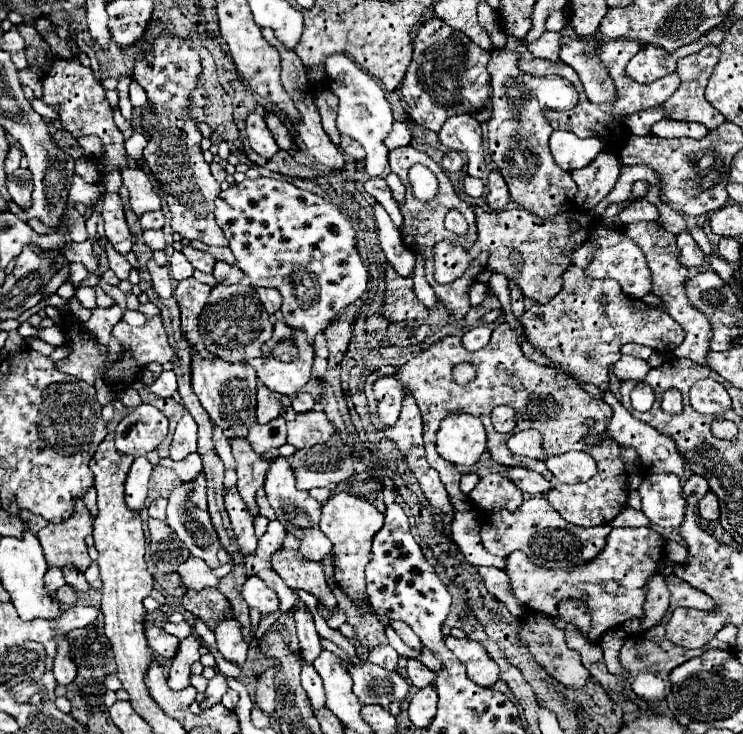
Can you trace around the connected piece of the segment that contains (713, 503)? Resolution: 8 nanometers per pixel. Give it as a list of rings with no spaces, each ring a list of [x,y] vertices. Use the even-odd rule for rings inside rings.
[[[708,491],[708,493],[698,501],[698,513],[700,513],[700,517],[710,519],[710,521],[714,521],[714,519],[720,517],[718,499],[716,499],[716,495],[714,495],[712,491]]]

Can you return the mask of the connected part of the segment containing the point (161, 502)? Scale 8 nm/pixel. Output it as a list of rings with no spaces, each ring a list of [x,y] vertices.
[[[154,499],[148,507],[150,517],[156,517],[160,521],[166,521],[166,499]]]

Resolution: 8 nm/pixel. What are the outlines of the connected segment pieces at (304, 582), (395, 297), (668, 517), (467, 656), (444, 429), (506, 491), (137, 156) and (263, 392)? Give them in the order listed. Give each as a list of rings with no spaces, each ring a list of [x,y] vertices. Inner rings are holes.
[[[280,549],[272,555],[272,567],[290,589],[294,589],[294,591],[302,589],[302,591],[314,595],[328,609],[336,607],[336,599],[330,591],[330,587],[326,585],[324,569],[320,563],[312,563],[312,561],[304,559],[298,551]]]
[[[388,265],[386,269],[386,297],[384,297],[384,305],[382,305],[382,315],[390,321],[406,321],[406,319],[414,319],[414,321],[424,321],[429,312],[422,304],[412,289],[412,277],[404,279],[400,275],[396,275],[392,271],[392,267]]]
[[[648,475],[638,489],[642,513],[658,527],[680,527],[686,513],[682,483],[676,475]]]
[[[446,635],[444,643],[466,665],[468,677],[480,687],[492,687],[498,681],[498,665],[480,643],[472,639],[456,639],[452,635]]]
[[[468,413],[448,415],[438,429],[438,453],[458,467],[474,467],[486,451],[486,431],[478,417]]]
[[[490,473],[480,479],[480,483],[474,487],[474,491],[468,495],[468,499],[482,511],[516,511],[520,507],[522,491],[506,477],[498,473]]]
[[[134,131],[134,135],[132,135],[130,139],[124,141],[126,155],[138,163],[138,169],[144,167],[144,163],[142,163],[142,161],[144,161],[144,157],[142,157],[142,149],[146,147],[146,143],[148,143],[148,139],[146,139],[146,135],[144,135],[142,131]]]
[[[258,387],[258,405],[256,405],[256,417],[258,423],[268,423],[272,419],[280,417],[280,411],[292,403],[290,397],[284,397],[280,393],[270,391],[268,387]]]

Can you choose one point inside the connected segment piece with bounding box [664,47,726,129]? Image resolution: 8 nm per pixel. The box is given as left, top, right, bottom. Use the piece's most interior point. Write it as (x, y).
(688, 104)

